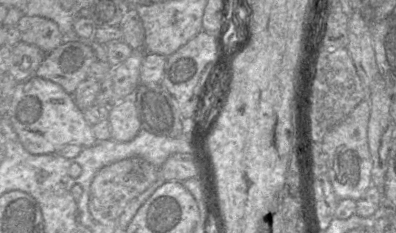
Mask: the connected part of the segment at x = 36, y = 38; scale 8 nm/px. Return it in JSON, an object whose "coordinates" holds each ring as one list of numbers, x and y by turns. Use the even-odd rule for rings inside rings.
{"coordinates":[[22,16,16,24,21,41,34,45,45,54,51,52,64,41,58,25,40,16]]}

